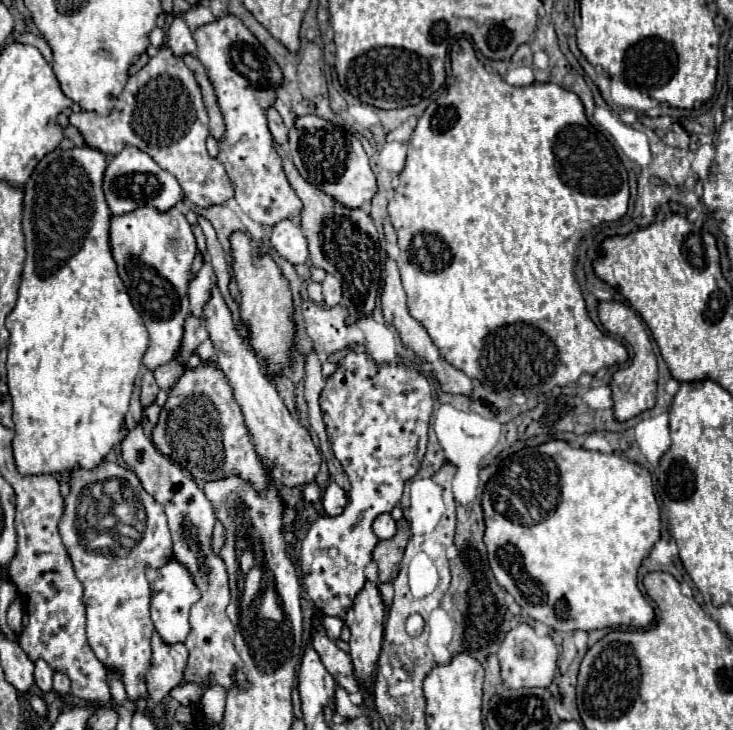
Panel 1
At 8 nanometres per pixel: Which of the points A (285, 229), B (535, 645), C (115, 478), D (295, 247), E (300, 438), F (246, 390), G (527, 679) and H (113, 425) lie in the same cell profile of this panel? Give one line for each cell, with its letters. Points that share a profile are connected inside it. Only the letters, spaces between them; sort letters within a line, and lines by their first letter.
A D
B G
C
E F
H

